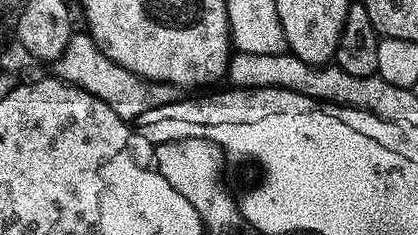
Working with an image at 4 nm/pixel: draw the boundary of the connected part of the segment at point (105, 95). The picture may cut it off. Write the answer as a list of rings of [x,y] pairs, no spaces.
[[[85,30],[74,31],[66,49],[55,61],[55,67],[56,79],[65,80],[68,84],[87,90],[87,94],[95,94],[99,102],[107,102],[107,106],[111,106],[111,110],[115,110],[115,114],[119,114],[119,118],[126,122],[140,121],[141,116],[147,114],[147,110],[159,110],[159,106],[167,106],[183,96],[182,89],[174,84],[148,80],[111,62],[111,58],[100,52]]]

